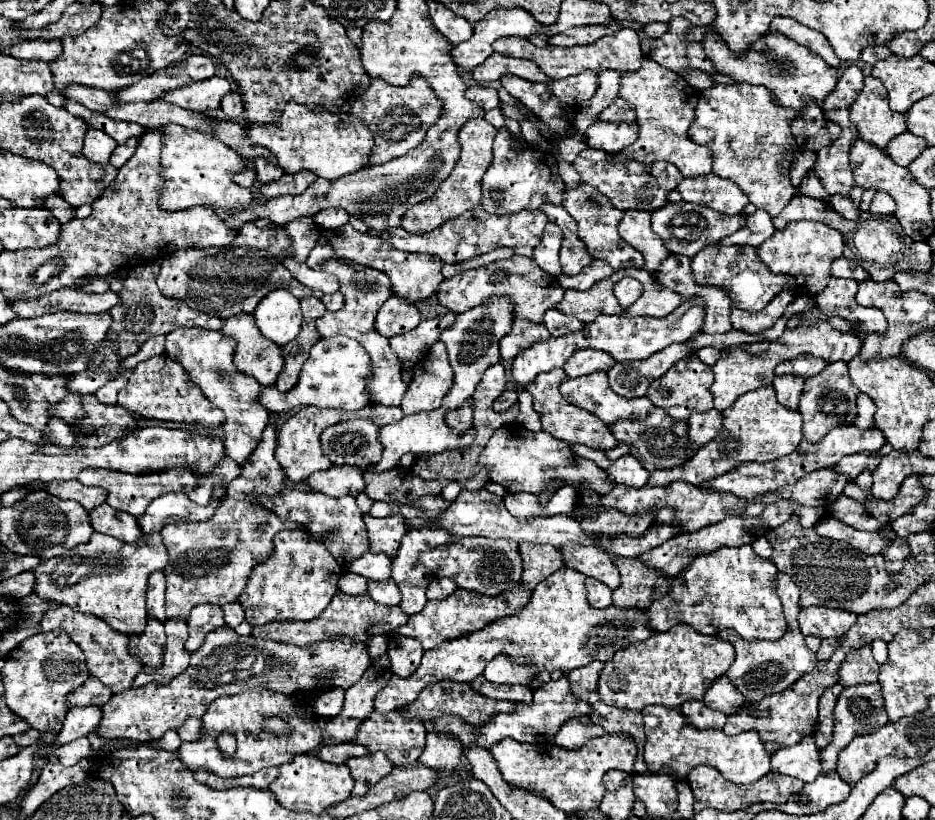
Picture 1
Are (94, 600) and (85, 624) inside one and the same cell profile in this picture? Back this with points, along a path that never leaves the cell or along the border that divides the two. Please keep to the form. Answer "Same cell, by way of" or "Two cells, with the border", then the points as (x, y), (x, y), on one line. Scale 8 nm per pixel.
Two cells, with the border (61, 605), (68, 605), (72, 610), (99, 617), (113, 631), (122, 633), (129, 638)

